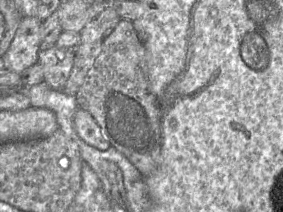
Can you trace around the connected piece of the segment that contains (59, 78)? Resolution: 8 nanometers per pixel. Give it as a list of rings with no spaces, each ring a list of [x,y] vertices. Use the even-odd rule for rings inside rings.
[[[52,46],[40,50],[38,63],[43,69],[44,82],[54,90],[62,90],[72,70],[75,53]]]

